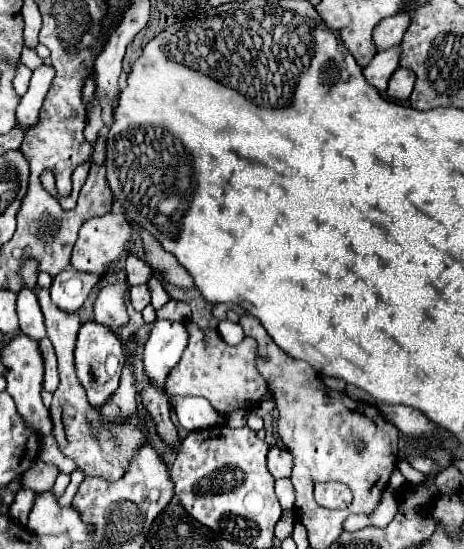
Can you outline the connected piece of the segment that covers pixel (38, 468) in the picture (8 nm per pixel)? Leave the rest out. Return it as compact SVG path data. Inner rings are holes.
M34 459L34 465L20 477L20 489L50 489L58 477L60 469L42 459Z

